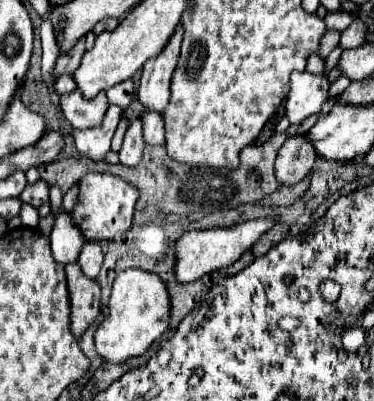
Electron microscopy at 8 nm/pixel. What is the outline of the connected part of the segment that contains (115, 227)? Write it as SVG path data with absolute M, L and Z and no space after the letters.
M89 174L79 182L79 202L73 210L73 220L87 240L113 240L131 228L137 190L121 178L109 174Z

